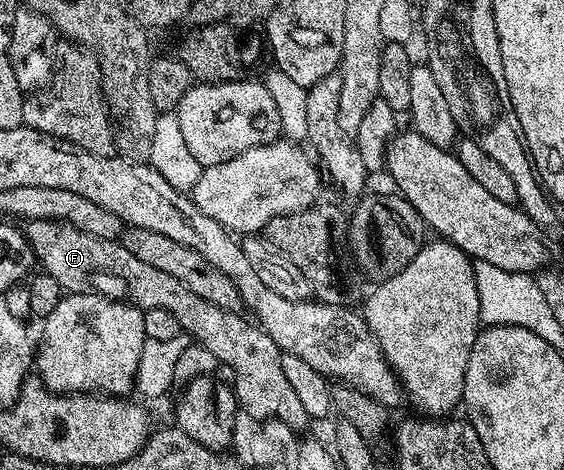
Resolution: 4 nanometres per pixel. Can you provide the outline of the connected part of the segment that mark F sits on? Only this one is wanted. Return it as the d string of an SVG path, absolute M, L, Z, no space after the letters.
M53 220L26 223L25 233L34 261L43 265L40 266L42 273L53 276L64 291L71 292L77 288L81 294L109 292L107 290L119 278L128 294L126 297L134 305L143 310L161 308L173 315L184 335L209 348L220 363L233 368L235 400L242 413L254 418L276 418L296 432L302 432L309 425L305 407L301 405L301 400L297 400L281 368L283 351L273 344L273 336L266 334L252 319L247 320L243 317L246 315L238 311L219 308L202 299L173 276L142 262L118 239L92 236Z

